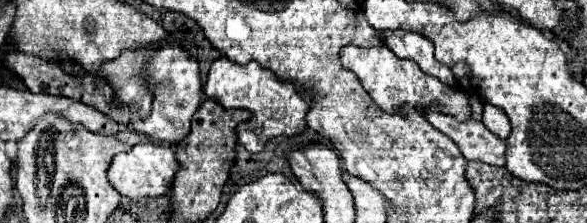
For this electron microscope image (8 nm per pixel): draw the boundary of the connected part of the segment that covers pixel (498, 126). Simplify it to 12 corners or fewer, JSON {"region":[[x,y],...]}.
{"region":[[484,104],[482,122],[498,138],[510,134],[500,108]]}

